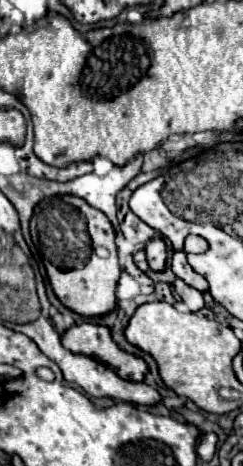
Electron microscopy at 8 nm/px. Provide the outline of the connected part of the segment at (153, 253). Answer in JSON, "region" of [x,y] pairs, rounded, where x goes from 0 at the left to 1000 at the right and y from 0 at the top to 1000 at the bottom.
{"region":[[[634,509],[617,513],[617,521],[601,526],[601,556],[617,577],[634,582],[667,582],[683,573],[683,556],[691,556],[691,534],[667,509]]]}

